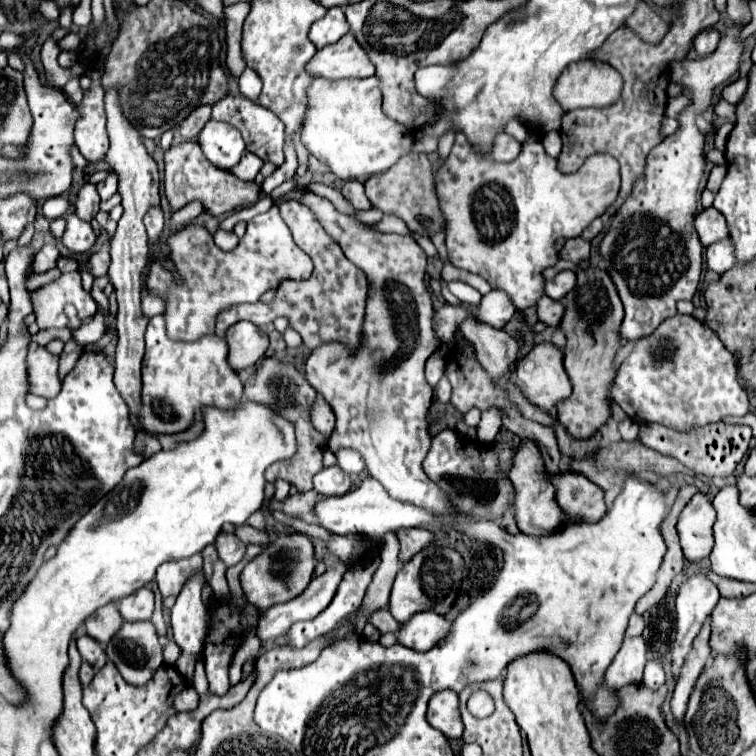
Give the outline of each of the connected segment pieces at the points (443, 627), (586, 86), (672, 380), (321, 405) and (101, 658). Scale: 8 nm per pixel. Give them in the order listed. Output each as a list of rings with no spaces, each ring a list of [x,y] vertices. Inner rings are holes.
[[[418,612],[398,630],[398,642],[416,652],[426,652],[448,634],[450,622],[436,612]]]
[[[578,62],[570,64],[558,78],[554,86],[554,98],[558,100],[564,112],[578,110],[578,108],[604,108],[606,104],[614,104],[622,92],[622,76],[616,68],[606,62]]]
[[[684,314],[666,318],[656,328],[656,332],[634,342],[632,352],[618,368],[610,396],[628,414],[628,418],[636,422],[658,422],[676,430],[688,430],[692,426],[720,422],[724,416],[744,416],[750,410],[748,394],[736,380],[734,356],[726,350],[726,346],[712,330],[708,330],[694,316]]]
[[[318,396],[318,400],[314,402],[314,408],[312,408],[312,424],[324,436],[330,436],[330,432],[334,430],[334,412],[330,410],[328,402],[322,396]]]
[[[82,634],[78,640],[78,650],[82,654],[82,660],[86,660],[88,664],[92,664],[92,668],[98,672],[104,664],[106,664],[106,654],[104,654],[104,648],[94,640],[90,638],[88,634]]]

